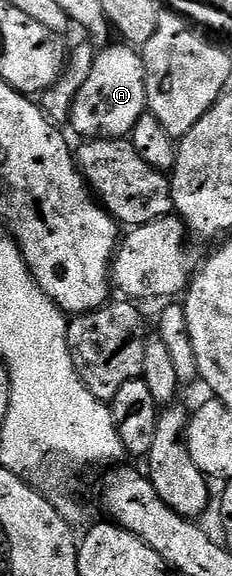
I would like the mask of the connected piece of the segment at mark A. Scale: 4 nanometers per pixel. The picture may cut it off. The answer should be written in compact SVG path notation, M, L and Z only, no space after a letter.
M126 43L118 44L111 45L108 49L100 48L96 52L89 79L81 83L75 102L71 104L70 132L75 132L79 139L117 141L130 138L133 127L137 127L137 119L141 119L141 115L148 112L143 54L138 48Z

